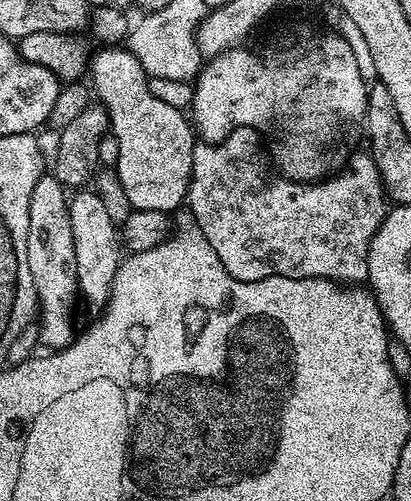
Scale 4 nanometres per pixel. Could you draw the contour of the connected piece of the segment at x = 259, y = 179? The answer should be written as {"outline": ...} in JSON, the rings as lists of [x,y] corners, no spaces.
{"outline":[[[235,129],[230,135],[226,135],[226,139],[215,143],[198,143],[194,147],[194,163],[192,164],[192,178],[188,184],[186,209],[192,212],[190,214],[191,220],[202,231],[202,235],[206,235],[206,243],[210,243],[210,247],[214,247],[214,255],[218,255],[218,259],[222,259],[222,267],[226,267],[229,275],[239,281],[257,281],[267,277],[317,277],[337,283],[367,282],[370,243],[374,239],[378,227],[383,223],[384,214],[388,212],[389,208],[390,202],[385,194],[380,172],[374,159],[367,152],[353,152],[339,171],[309,183],[289,181],[287,177],[281,177],[279,172],[273,171],[262,152],[261,134],[257,133],[255,129]]]}

